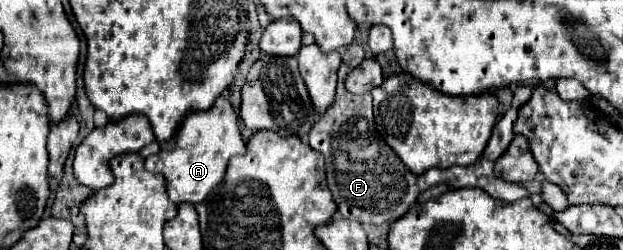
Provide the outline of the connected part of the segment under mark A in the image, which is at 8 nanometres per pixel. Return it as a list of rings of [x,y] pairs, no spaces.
[[[221,97],[213,109],[191,113],[185,117],[183,125],[177,131],[175,141],[167,141],[161,145],[161,151],[157,155],[151,155],[145,159],[145,169],[151,173],[161,173],[167,179],[167,193],[169,199],[179,203],[201,203],[225,177],[227,163],[233,155],[243,155],[245,143],[241,139],[239,127],[237,127],[237,115],[231,107],[231,103]]]

